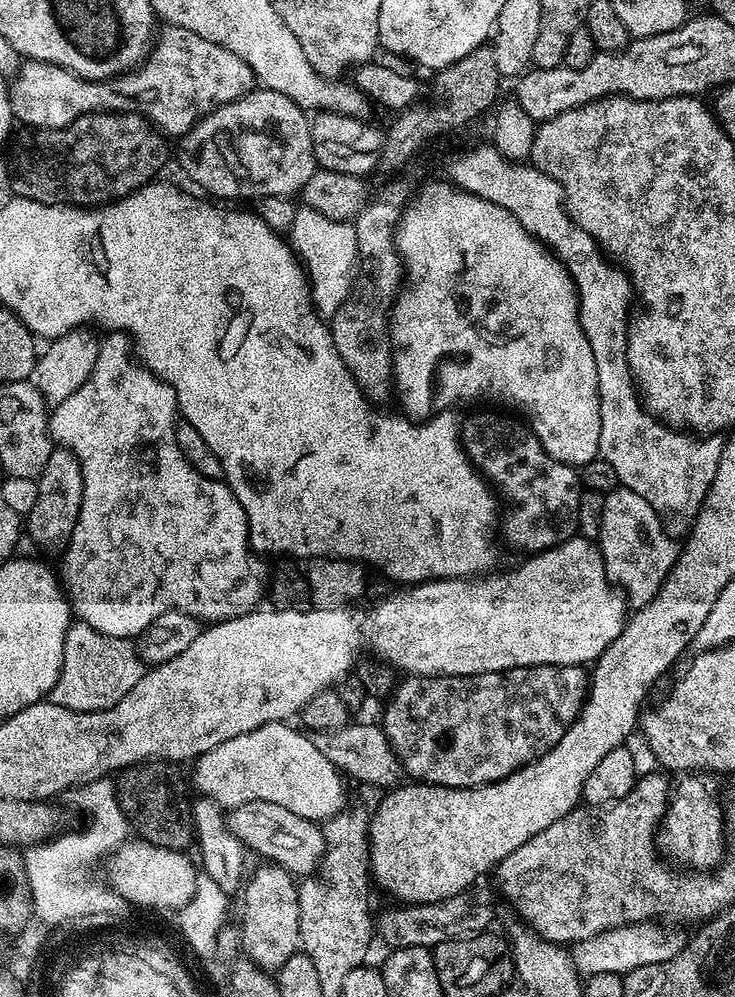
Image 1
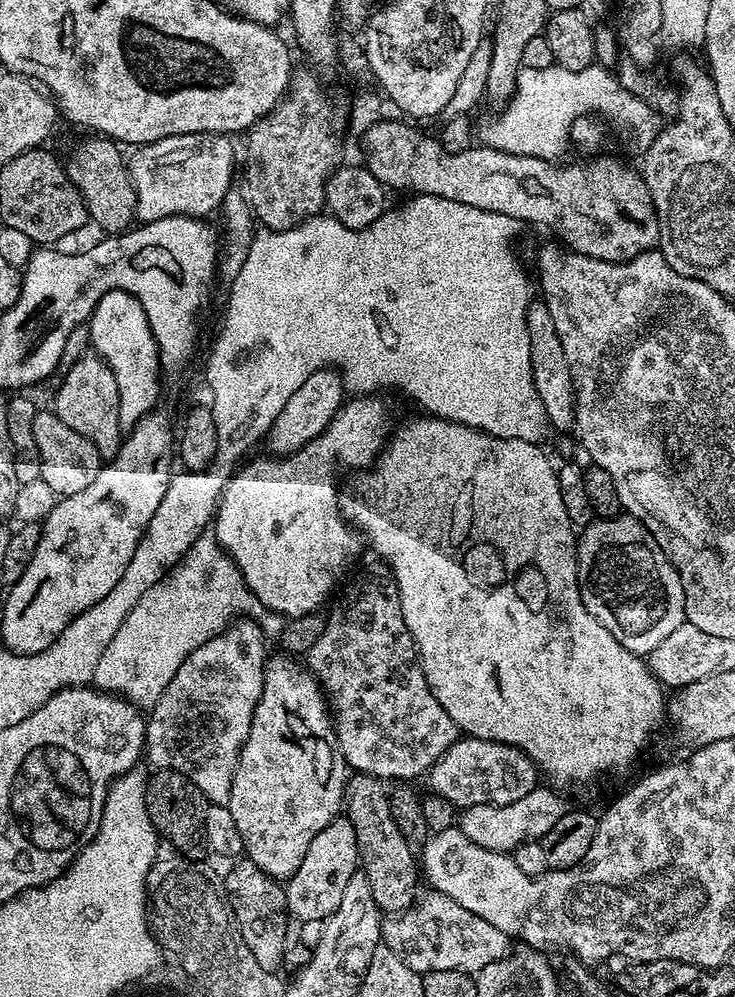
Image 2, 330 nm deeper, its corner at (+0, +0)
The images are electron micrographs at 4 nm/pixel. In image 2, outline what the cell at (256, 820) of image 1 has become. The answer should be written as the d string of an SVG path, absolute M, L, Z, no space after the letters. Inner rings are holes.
M428 890L425 896L417 895L404 912L389 915L383 921L382 944L402 957L410 970L421 974L434 970L475 974L510 951L510 937L498 926L490 926L486 918L462 910L454 898L446 898L446 894L435 890Z

